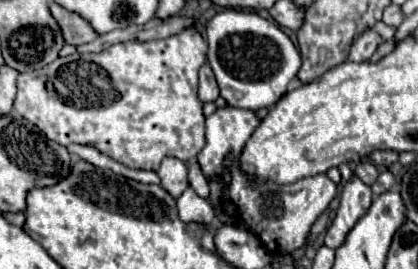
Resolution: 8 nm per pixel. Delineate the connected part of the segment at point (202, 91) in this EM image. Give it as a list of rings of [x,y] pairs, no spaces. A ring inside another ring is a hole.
[[[206,62],[202,68],[200,68],[200,88],[198,88],[198,98],[202,102],[214,102],[218,98],[218,84],[216,84],[216,78],[214,78],[214,72],[210,68],[210,64]]]

